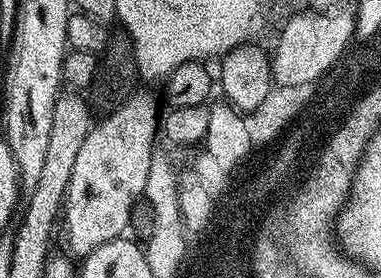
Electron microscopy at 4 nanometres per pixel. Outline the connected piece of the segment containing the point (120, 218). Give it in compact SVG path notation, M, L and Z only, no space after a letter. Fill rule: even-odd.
M134 94L116 108L114 112L108 113L104 117L102 122L94 123L92 130L87 134L86 140L83 142L83 147L79 150L79 155L75 158L75 170L71 170L71 182L67 186L65 191L65 203L63 205L63 224L65 220L65 244L70 248L68 251L72 254L79 254L78 257L84 258L90 253L95 251L99 246L103 246L107 242L124 237L126 235L125 227L129 224L129 219L133 216L133 207L144 197L144 186L147 181L147 172L150 169L150 163L155 159L155 153L153 153L153 143L156 142L157 136L159 140L159 112L157 116L157 104L149 96L140 96L140 94Z

